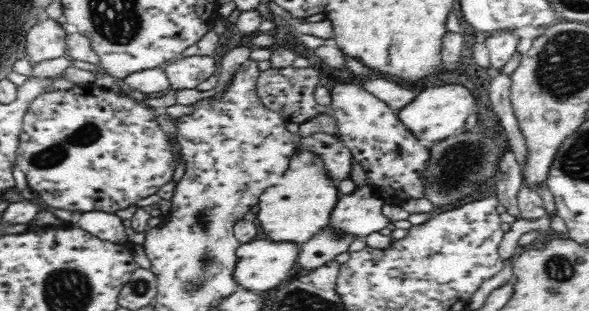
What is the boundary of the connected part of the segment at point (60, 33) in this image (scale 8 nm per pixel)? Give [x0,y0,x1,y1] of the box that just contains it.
[26,20,69,64]

